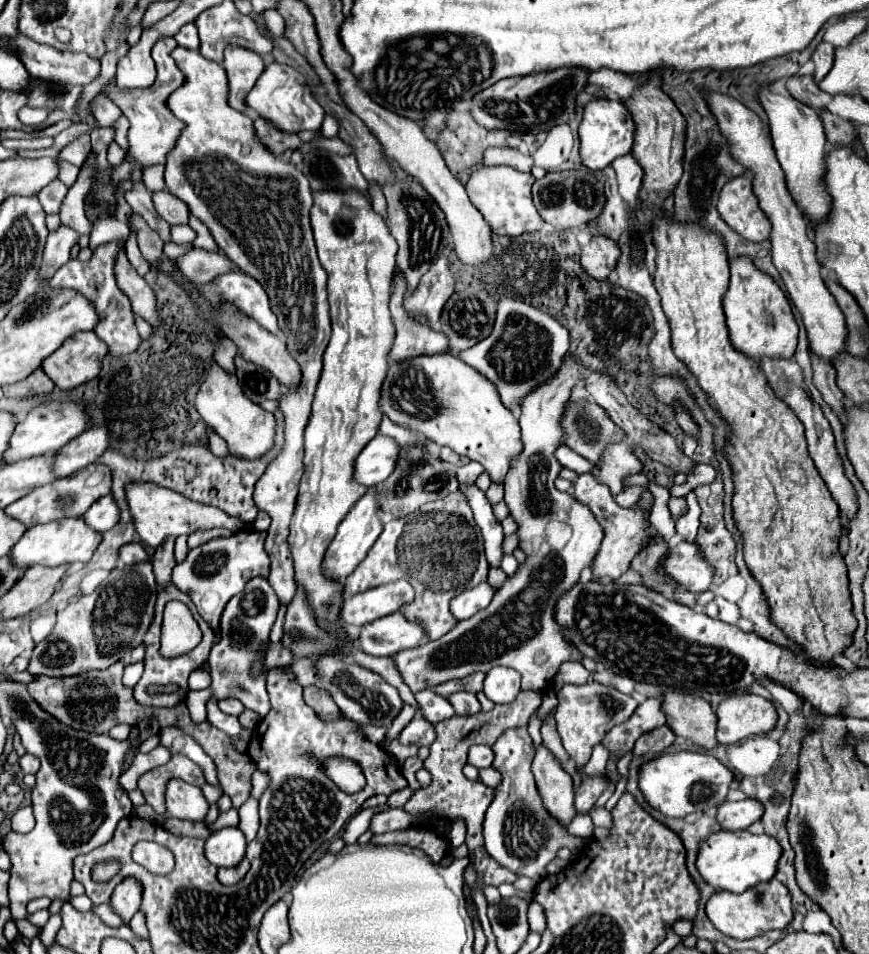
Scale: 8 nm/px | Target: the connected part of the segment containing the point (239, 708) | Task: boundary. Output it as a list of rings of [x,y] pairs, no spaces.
[[[225,698],[225,700],[221,700],[219,708],[225,714],[233,714],[233,716],[239,716],[239,712],[243,712],[243,704],[237,698]]]

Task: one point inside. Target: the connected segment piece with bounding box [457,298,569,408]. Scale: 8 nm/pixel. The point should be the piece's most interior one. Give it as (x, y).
(526, 346)

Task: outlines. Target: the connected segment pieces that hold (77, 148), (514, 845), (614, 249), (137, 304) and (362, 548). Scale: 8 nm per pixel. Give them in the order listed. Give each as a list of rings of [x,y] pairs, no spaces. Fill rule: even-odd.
[[[79,136],[75,142],[71,142],[65,148],[61,148],[59,160],[71,162],[75,166],[83,166],[83,162],[85,162],[85,158],[89,154],[91,154],[91,140],[89,140],[89,136]]]
[[[527,726],[505,730],[501,738],[497,738],[497,742],[491,746],[491,750],[495,754],[491,766],[501,774],[501,784],[495,786],[495,798],[487,808],[483,822],[485,850],[491,858],[495,858],[501,866],[509,868],[511,872],[517,872],[519,876],[529,876],[535,882],[543,880],[547,876],[545,866],[549,860],[555,858],[557,850],[581,850],[583,838],[569,834],[567,828],[545,810],[535,778],[531,774],[535,746],[527,732]]]
[[[595,236],[589,244],[581,248],[581,264],[589,272],[589,276],[603,280],[609,272],[615,272],[621,256],[621,248],[613,238]]]
[[[121,252],[119,260],[115,264],[115,276],[117,276],[119,288],[131,300],[133,312],[137,316],[141,316],[143,320],[147,320],[153,328],[159,328],[161,326],[161,318],[157,314],[157,296],[155,296],[155,290],[145,282],[143,276],[139,276],[131,268],[125,252]]]
[[[369,488],[369,492],[351,508],[351,512],[343,518],[343,522],[337,528],[337,536],[333,538],[333,542],[329,544],[325,558],[323,558],[323,574],[331,580],[345,580],[367,556],[369,548],[375,544],[375,540],[379,538],[379,534],[383,532],[381,520],[379,520],[379,504],[377,504],[377,492],[373,488]]]

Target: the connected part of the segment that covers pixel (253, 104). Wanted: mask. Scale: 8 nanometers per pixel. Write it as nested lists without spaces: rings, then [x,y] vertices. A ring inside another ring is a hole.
[[[269,64],[263,74],[259,76],[257,84],[247,96],[247,106],[251,108],[253,116],[265,118],[277,130],[285,134],[299,134],[301,130],[319,130],[325,118],[325,110],[315,100],[307,80],[295,68],[285,64]]]

